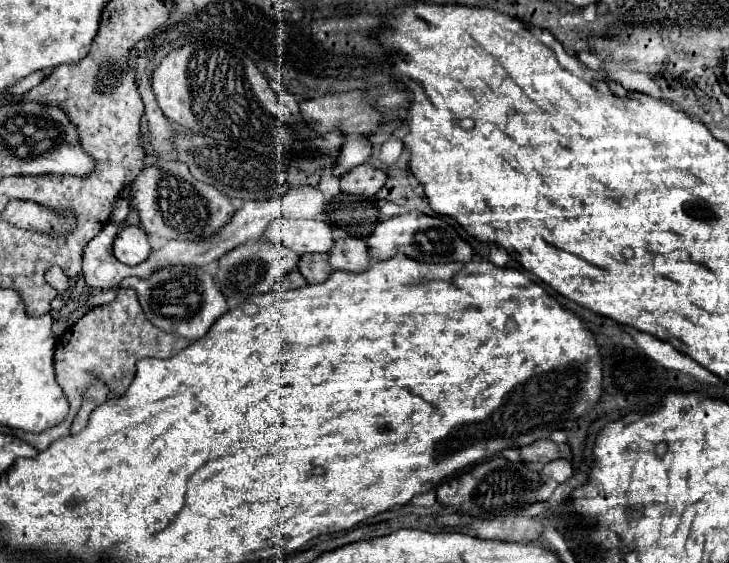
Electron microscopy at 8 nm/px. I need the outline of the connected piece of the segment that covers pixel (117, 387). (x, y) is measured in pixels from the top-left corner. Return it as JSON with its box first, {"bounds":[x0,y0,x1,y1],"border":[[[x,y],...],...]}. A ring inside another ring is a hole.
{"bounds":[15,289,189,451],"border":[[[119,289],[117,297],[111,303],[107,303],[103,307],[95,307],[87,315],[83,315],[75,325],[71,325],[59,337],[59,341],[55,345],[57,383],[61,385],[61,389],[65,391],[65,395],[71,403],[71,411],[67,415],[67,419],[61,425],[51,427],[43,433],[15,431],[15,435],[19,435],[29,445],[33,445],[37,451],[45,451],[53,441],[69,435],[69,427],[71,427],[71,423],[81,407],[83,395],[91,383],[103,383],[109,387],[109,391],[113,395],[119,397],[127,391],[129,383],[133,381],[135,363],[139,359],[143,359],[143,357],[173,357],[179,351],[183,351],[187,345],[189,345],[187,339],[173,335],[173,333],[165,333],[165,331],[157,329],[153,323],[149,323],[149,319],[141,311],[141,307],[137,311],[135,291]]]}

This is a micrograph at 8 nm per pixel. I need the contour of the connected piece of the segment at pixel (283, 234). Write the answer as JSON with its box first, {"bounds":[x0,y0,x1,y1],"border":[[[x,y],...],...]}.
{"bounds":[265,219,335,255],"border":[[[277,219],[265,233],[265,239],[287,247],[299,255],[303,253],[323,253],[335,243],[333,225],[325,221],[307,219]]]}

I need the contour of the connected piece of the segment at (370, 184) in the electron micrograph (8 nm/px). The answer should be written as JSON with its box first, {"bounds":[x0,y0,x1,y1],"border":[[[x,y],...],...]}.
{"bounds":[341,163,387,195],"border":[[[363,163],[341,177],[341,191],[355,193],[355,195],[375,195],[387,181],[387,173],[375,169],[369,163]]]}

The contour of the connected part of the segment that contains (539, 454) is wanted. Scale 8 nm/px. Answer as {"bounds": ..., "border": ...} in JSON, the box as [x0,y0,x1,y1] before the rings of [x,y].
{"bounds":[521,439,573,463],"border":[[[539,439],[529,447],[521,449],[521,459],[525,463],[551,463],[557,459],[565,459],[565,461],[573,461],[573,453],[571,453],[571,445],[567,443],[553,443],[549,439]]]}

